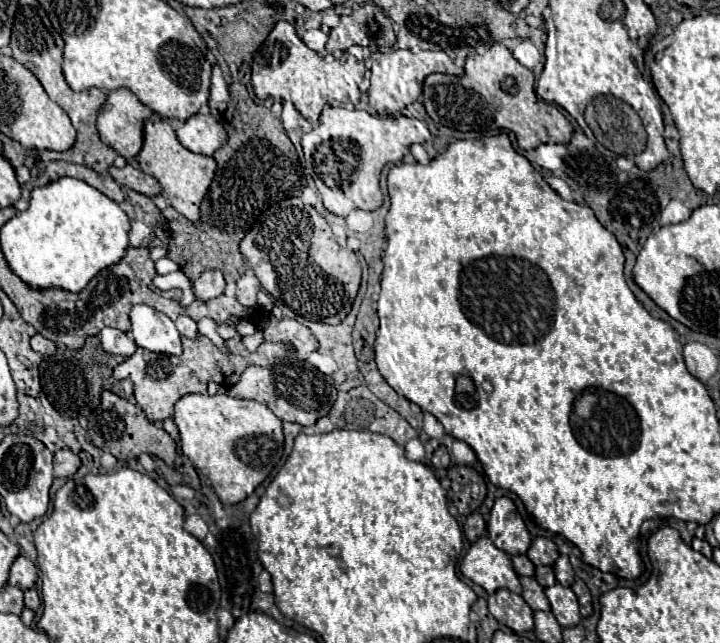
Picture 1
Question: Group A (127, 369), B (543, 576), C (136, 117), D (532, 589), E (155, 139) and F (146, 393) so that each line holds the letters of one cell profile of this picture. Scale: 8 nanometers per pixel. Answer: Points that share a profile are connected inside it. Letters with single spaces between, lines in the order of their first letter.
A F
B
C
D
E

